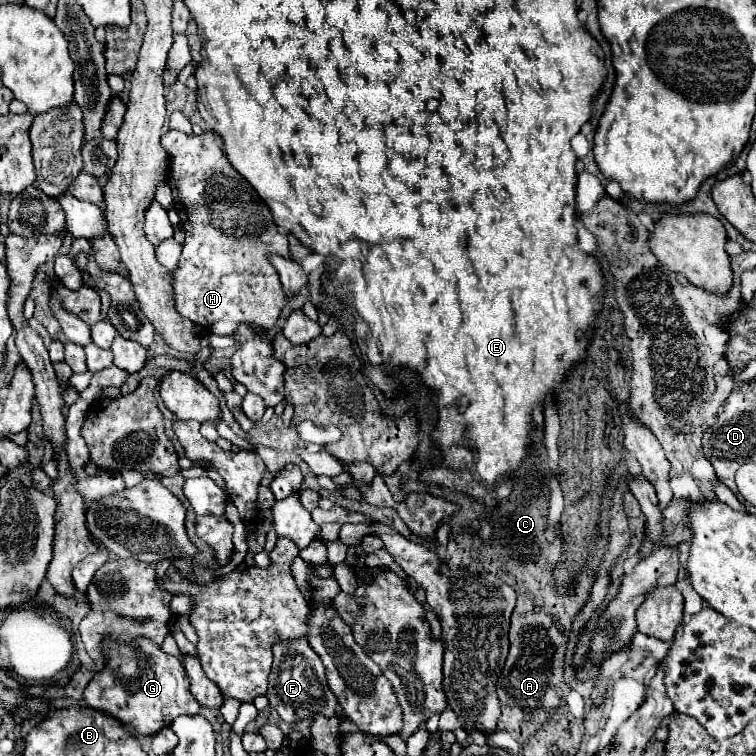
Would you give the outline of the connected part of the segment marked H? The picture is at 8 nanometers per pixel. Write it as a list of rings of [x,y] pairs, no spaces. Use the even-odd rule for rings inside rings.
[[[170,130],[162,136],[162,146],[170,156],[168,184],[172,188],[174,208],[186,232],[178,268],[172,270],[172,288],[178,314],[218,336],[234,334],[240,324],[270,332],[276,326],[286,298],[282,296],[279,274],[270,264],[268,256],[280,254],[282,258],[290,260],[292,256],[288,250],[288,236],[278,230],[270,208],[256,194],[250,182],[244,180],[234,170],[234,166],[230,166],[220,134],[204,132],[200,136],[190,136],[178,130]]]

